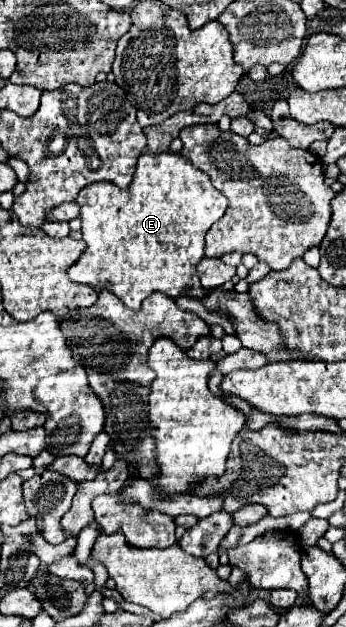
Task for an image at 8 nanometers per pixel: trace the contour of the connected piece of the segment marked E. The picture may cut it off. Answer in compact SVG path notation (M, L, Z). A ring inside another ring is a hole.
M145 153L139 157L135 177L127 191L117 189L107 181L101 181L87 185L77 195L77 203L81 209L81 233L87 249L81 255L81 261L69 267L71 281L89 285L95 291L107 289L131 309L139 309L143 299L149 297L153 291L161 291L173 299L203 299L209 295L209 291L199 283L197 263L205 257L205 233L211 229L213 223L223 217L227 209L227 197L213 187L207 173L193 167L189 161L185 161L183 155Z

